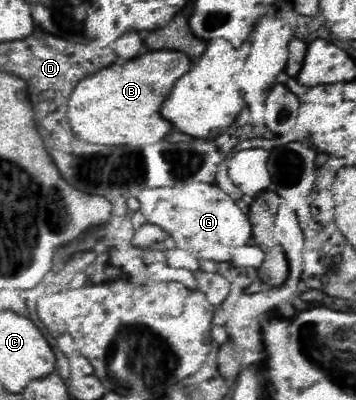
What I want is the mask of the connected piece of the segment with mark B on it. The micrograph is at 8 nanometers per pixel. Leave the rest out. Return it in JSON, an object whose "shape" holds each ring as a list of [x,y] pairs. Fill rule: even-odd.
{"shape":[[[145,51],[125,63],[111,63],[77,81],[67,99],[67,121],[71,131],[89,143],[141,147],[161,141],[171,125],[161,119],[159,107],[165,93],[189,69],[189,57],[181,51]]]}

